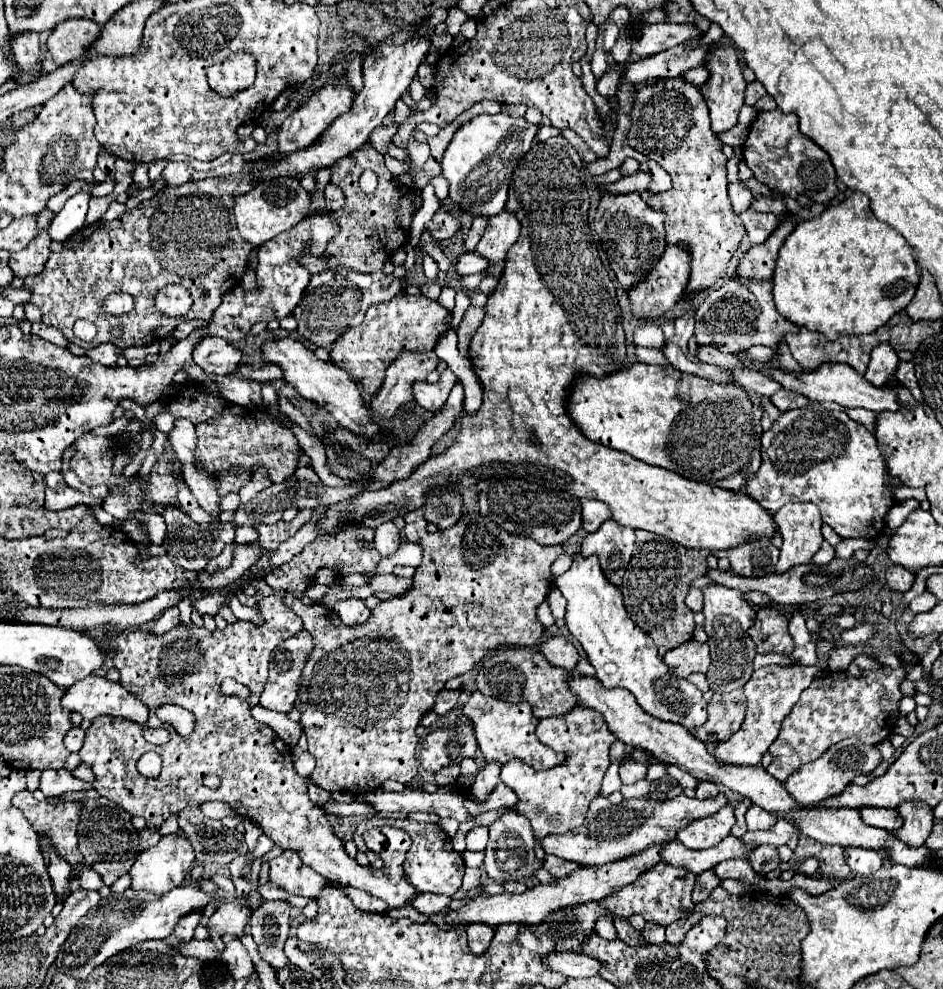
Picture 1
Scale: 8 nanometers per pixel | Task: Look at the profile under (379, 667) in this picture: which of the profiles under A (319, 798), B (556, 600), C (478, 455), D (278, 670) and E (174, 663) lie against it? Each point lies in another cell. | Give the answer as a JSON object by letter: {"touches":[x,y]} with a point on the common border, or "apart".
{"A":{"touches":[320,787]},"B":{"touches":[549,592]},"C":{"touches":[410,511]},"D":{"touches":[304,664]},"E":{"touches":[293,610]}}

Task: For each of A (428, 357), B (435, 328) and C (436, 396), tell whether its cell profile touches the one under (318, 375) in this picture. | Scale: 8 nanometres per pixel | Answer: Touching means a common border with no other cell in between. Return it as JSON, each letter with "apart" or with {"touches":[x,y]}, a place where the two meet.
{"A":{"touches":[370,411]},"B":{"touches":[350,376]},"C":"apart"}

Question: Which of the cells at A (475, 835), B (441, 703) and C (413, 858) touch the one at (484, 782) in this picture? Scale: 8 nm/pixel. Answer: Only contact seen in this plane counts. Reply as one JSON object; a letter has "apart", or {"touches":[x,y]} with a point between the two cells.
{"A":"apart","B":"apart","C":"apart"}

